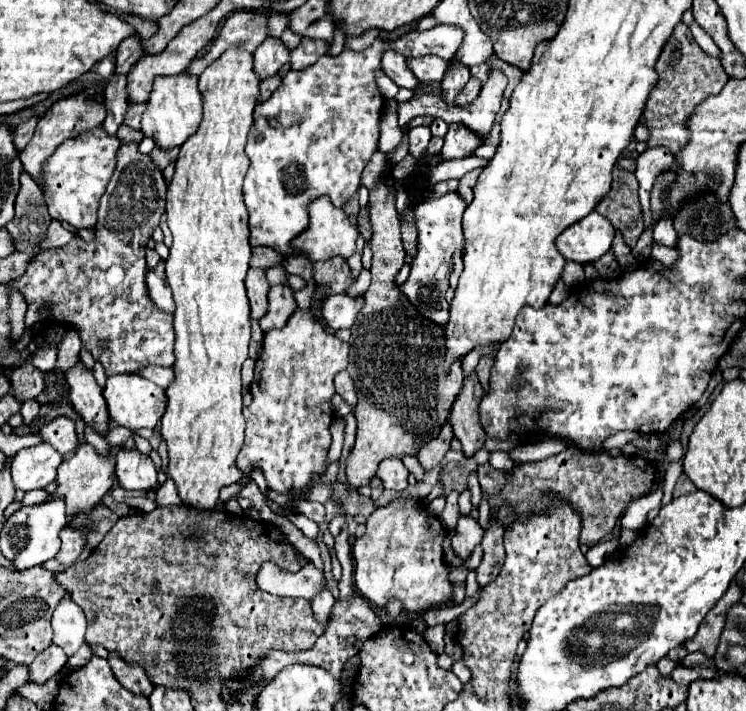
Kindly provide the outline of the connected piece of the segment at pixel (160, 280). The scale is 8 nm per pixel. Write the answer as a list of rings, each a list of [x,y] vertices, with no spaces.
[[[160,262],[154,270],[148,272],[146,276],[148,282],[148,292],[152,296],[152,300],[156,302],[158,308],[162,308],[164,312],[174,312],[174,300],[172,300],[172,292],[170,286],[166,284],[166,274],[164,274],[164,262]]]

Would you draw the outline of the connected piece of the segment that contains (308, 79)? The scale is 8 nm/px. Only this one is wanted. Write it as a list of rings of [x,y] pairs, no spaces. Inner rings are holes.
[[[440,24],[430,30],[414,30],[396,42],[384,42],[380,38],[362,52],[344,48],[336,58],[324,54],[314,66],[294,72],[290,70],[278,90],[266,100],[256,104],[254,124],[248,132],[246,156],[250,158],[250,168],[244,178],[244,202],[250,216],[250,246],[266,246],[282,256],[304,254],[304,250],[294,248],[294,238],[308,228],[308,204],[320,196],[328,196],[338,208],[358,190],[360,174],[376,152],[376,142],[380,136],[380,114],[382,114],[382,94],[376,86],[374,72],[380,70],[380,56],[386,50],[402,52],[404,56],[440,56],[452,60],[458,44],[462,44],[462,28]]]

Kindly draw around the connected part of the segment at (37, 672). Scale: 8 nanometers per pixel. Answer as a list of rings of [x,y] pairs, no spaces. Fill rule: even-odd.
[[[52,644],[42,654],[38,654],[36,660],[28,666],[28,670],[30,670],[28,682],[34,682],[34,684],[48,682],[52,676],[56,676],[58,672],[62,672],[66,660],[68,660],[68,656],[64,654],[64,650]]]

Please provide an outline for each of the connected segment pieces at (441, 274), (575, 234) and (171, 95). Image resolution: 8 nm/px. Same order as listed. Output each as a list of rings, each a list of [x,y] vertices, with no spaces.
[[[444,194],[442,198],[428,200],[416,204],[416,226],[418,226],[418,254],[412,262],[410,278],[398,288],[412,304],[432,320],[434,324],[446,324],[448,320],[448,302],[444,300],[444,292],[448,286],[448,276],[452,272],[452,254],[464,248],[462,234],[462,214],[466,210],[466,202],[456,194]]]
[[[594,210],[580,222],[566,228],[558,236],[556,246],[566,260],[578,264],[592,264],[610,250],[614,232],[616,230],[612,228],[612,224]]]
[[[190,74],[160,76],[154,82],[154,90],[146,102],[146,110],[140,120],[140,130],[144,136],[152,138],[156,148],[170,150],[182,146],[196,130],[202,120],[202,94],[198,90],[198,78]]]

